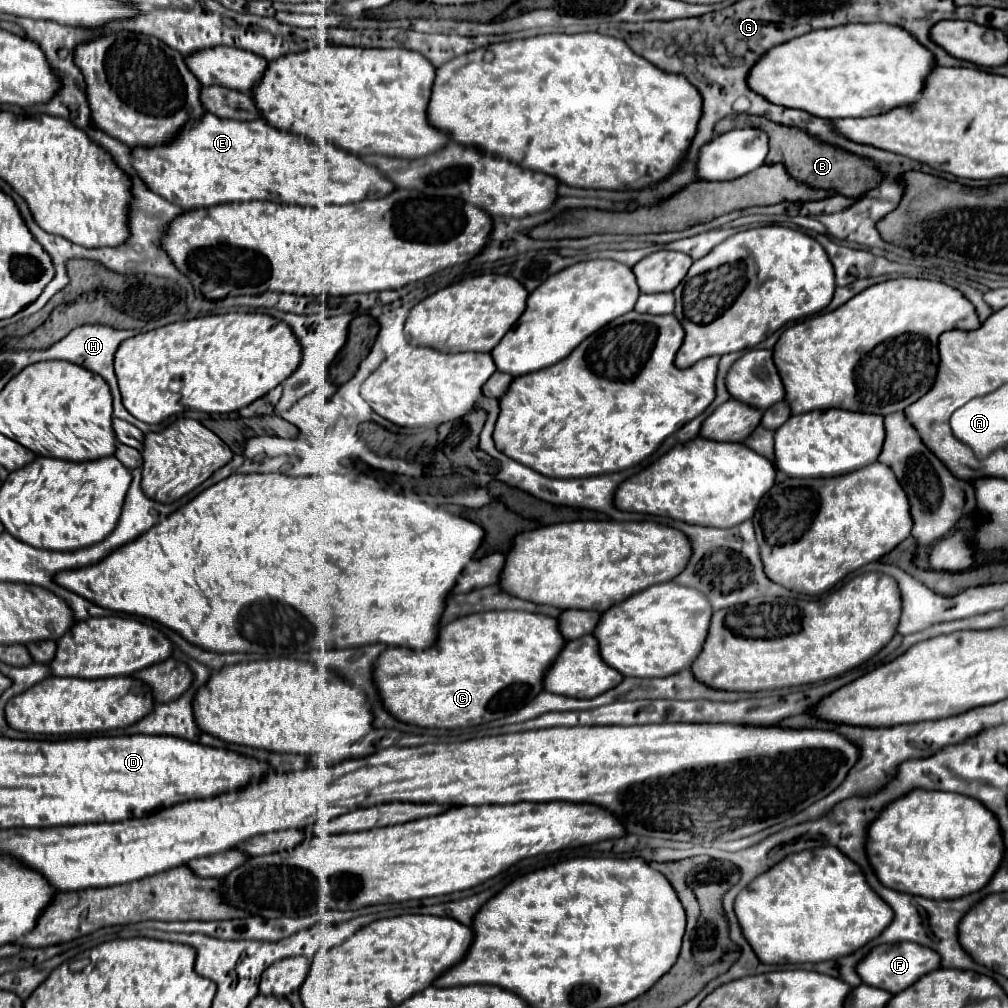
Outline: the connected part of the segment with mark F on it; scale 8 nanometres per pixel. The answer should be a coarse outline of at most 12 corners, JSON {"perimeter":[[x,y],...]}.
{"perimeter":[[916,942],[874,946],[856,972],[864,984],[898,994],[940,968]]}

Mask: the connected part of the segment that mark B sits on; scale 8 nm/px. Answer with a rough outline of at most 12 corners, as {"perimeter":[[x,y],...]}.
{"perimeter":[[732,114],[714,132],[758,128],[766,164],[846,198],[876,186],[872,162],[764,116]]}

